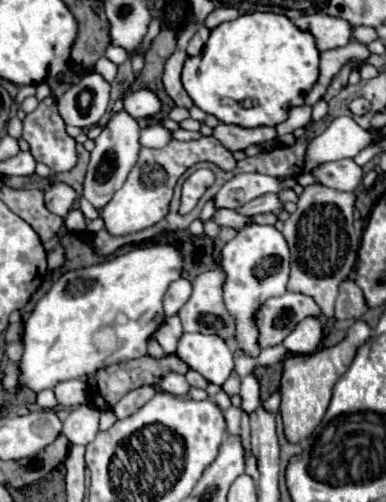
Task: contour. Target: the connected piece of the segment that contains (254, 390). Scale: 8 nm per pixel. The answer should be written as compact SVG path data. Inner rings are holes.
M248 374L242 378L242 388L240 388L240 396L242 396L242 410L246 410L250 414L250 410L256 410L258 404L260 404L260 398L258 398L258 390L260 390L260 384L256 380L254 374Z

